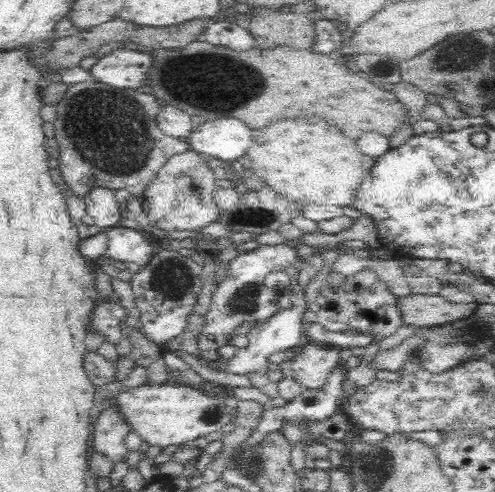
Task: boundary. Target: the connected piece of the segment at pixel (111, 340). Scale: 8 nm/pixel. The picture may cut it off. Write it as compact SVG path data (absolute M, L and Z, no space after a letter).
M99 303L93 310L92 330L110 346L116 346L122 340L120 320L126 316L125 308L119 304Z

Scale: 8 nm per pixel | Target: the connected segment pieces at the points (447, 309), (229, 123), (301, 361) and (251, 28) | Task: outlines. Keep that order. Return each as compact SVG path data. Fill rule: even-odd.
M410 294L395 297L393 307L403 324L421 327L454 320L473 309L473 303L456 304L438 295Z
M222 118L222 120L212 119L194 127L191 133L185 137L187 142L187 150L200 154L204 158L219 158L230 164L231 160L236 160L240 156L244 156L246 149L252 142L251 134L239 120L235 118Z
M306 345L291 362L283 362L285 376L304 390L324 390L331 371L338 366L339 354L334 348Z
M252 6L248 10L248 32L260 48L288 44L306 50L314 38L314 24L306 14Z

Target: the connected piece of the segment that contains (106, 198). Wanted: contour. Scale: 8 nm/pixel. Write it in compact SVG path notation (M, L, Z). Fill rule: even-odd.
M98 187L86 193L82 199L86 215L94 220L94 225L103 230L117 227L123 218L124 207L118 202L115 191Z

